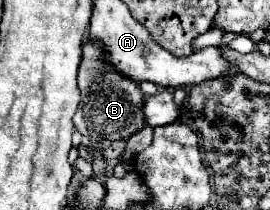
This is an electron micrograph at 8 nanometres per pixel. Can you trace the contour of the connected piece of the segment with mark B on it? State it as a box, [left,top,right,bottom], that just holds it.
[74,41,144,143]

